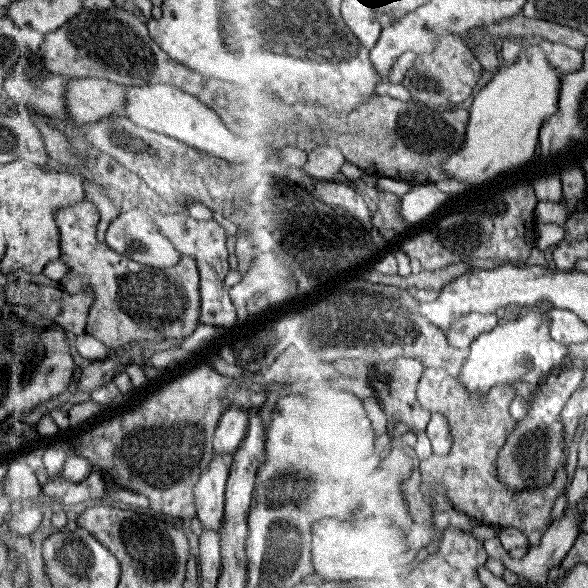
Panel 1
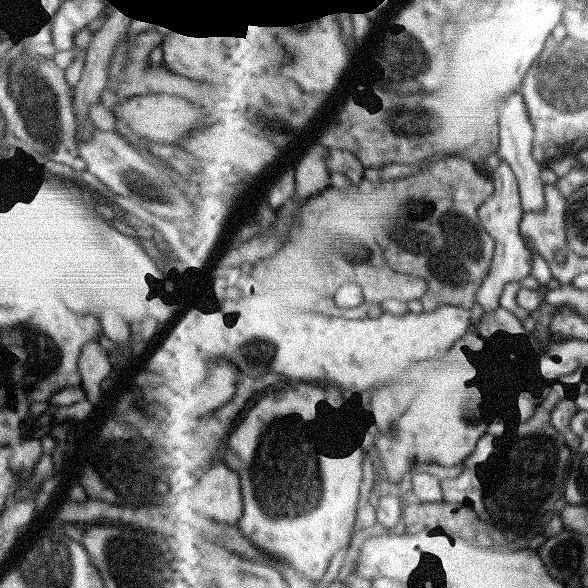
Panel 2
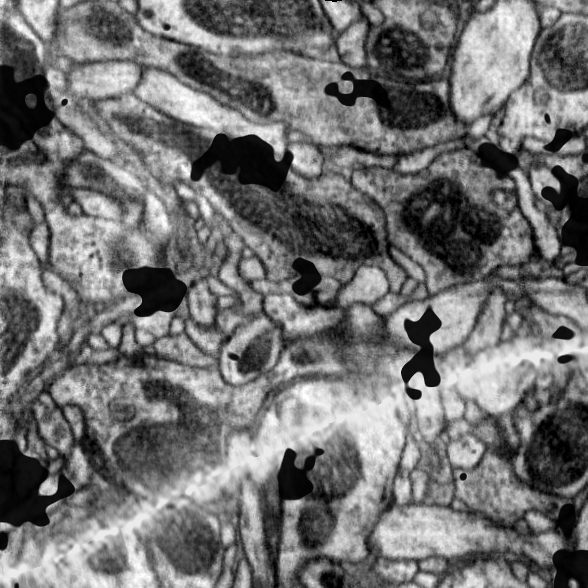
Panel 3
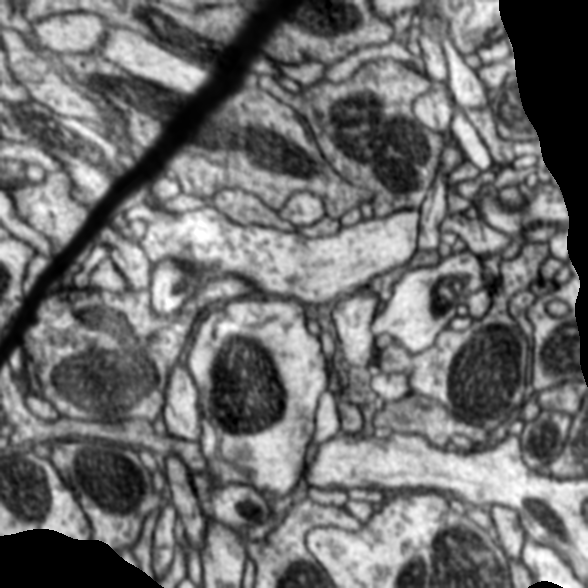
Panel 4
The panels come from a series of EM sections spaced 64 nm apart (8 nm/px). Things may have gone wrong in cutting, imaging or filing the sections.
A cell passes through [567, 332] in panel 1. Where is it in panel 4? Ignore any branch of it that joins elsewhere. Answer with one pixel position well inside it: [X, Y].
[480, 237]

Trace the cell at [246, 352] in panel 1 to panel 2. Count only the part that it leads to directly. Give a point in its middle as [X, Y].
[220, 390]

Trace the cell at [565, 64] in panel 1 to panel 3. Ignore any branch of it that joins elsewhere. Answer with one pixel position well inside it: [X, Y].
[549, 16]

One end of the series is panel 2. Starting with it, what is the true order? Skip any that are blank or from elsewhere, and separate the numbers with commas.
2, 4, 3, 1

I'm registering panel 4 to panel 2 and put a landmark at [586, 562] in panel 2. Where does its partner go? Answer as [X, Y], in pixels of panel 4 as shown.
[559, 450]

